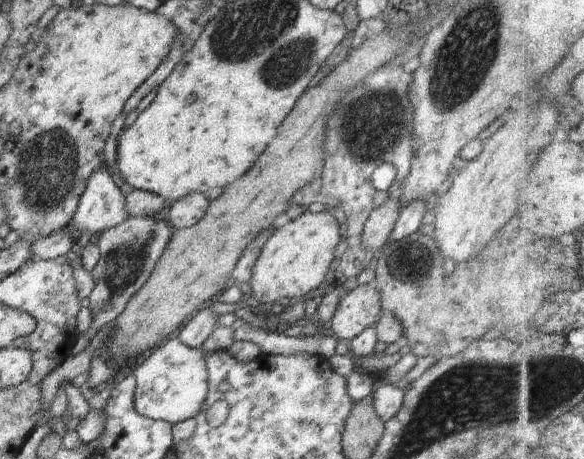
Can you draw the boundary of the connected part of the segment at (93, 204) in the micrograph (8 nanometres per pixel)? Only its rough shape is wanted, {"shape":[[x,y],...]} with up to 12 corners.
{"shape":[[104,165],[68,225],[95,238],[128,218]]}

